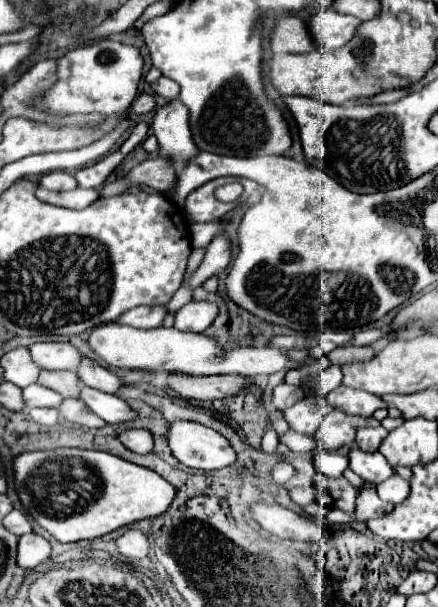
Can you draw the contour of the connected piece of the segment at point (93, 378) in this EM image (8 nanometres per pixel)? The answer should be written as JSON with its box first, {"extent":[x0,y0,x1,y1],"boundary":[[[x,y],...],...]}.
{"extent":[77,357,121,393],"boundary":[[[83,357],[83,361],[79,363],[79,369],[77,369],[77,375],[81,377],[79,381],[83,385],[105,391],[105,393],[117,393],[121,387],[121,381],[117,375],[113,375],[109,369],[101,367],[99,363],[95,363],[89,357]]]}

